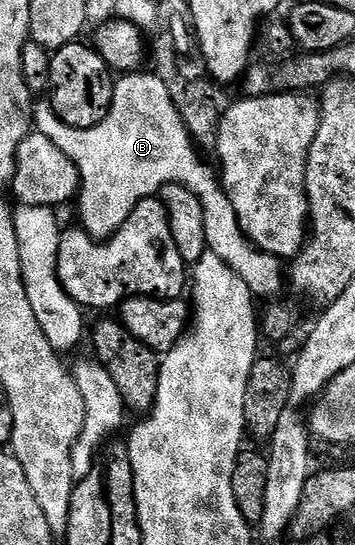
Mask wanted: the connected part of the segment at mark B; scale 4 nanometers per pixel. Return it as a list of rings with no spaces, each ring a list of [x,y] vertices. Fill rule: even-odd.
[[[142,70],[140,72],[130,72],[122,75],[120,79],[114,83],[113,86],[113,101],[109,107],[107,118],[103,118],[103,122],[99,122],[93,128],[72,128],[64,124],[48,103],[38,103],[35,108],[35,128],[36,131],[42,132],[47,138],[51,138],[51,142],[55,142],[55,146],[59,146],[59,150],[63,150],[63,154],[67,154],[67,158],[71,158],[71,162],[75,162],[75,166],[81,175],[81,190],[76,197],[75,205],[81,211],[81,220],[79,220],[80,227],[84,228],[94,240],[108,240],[110,236],[116,234],[123,226],[123,222],[127,222],[127,218],[131,214],[131,210],[135,210],[135,206],[140,200],[147,200],[156,197],[163,186],[168,184],[178,184],[187,190],[191,190],[191,194],[195,194],[195,198],[199,198],[199,206],[203,206],[203,222],[207,226],[207,246],[210,252],[219,254],[219,258],[223,258],[223,262],[227,262],[227,266],[231,266],[231,270],[235,270],[235,274],[239,274],[239,278],[243,278],[243,282],[247,282],[247,286],[252,290],[254,297],[261,298],[263,295],[273,296],[281,288],[281,264],[283,264],[282,257],[272,256],[261,249],[256,248],[251,241],[243,234],[243,230],[239,226],[239,218],[235,214],[235,208],[231,206],[229,196],[226,194],[224,187],[219,179],[218,173],[209,164],[204,164],[201,161],[202,153],[198,151],[193,143],[192,135],[186,125],[185,118],[175,106],[175,102],[171,102],[171,94],[167,90],[167,86],[163,86],[163,82],[152,71]]]

